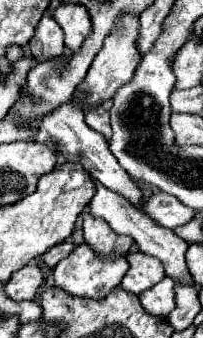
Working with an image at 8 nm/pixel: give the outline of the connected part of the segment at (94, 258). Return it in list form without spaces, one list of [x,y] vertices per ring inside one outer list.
[[[81,243],[73,249],[73,253],[69,257],[65,257],[65,261],[57,263],[57,267],[53,271],[53,279],[55,279],[53,287],[59,287],[71,295],[101,299],[101,297],[109,295],[109,291],[121,283],[121,277],[127,269],[129,269],[129,263],[127,263],[125,255],[113,255],[113,257],[101,259],[93,249],[89,249],[89,245]]]

